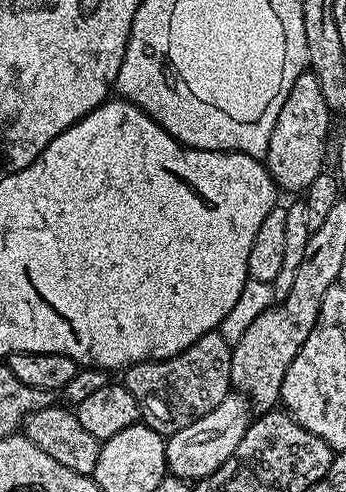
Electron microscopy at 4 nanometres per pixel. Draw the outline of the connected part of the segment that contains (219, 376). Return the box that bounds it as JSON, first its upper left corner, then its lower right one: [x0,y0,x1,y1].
[121,329,232,436]

